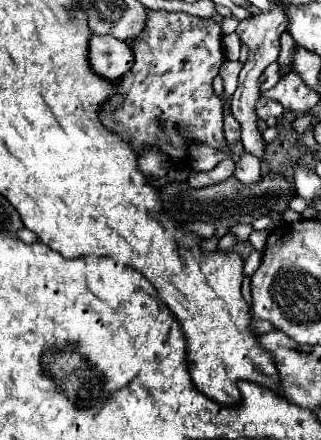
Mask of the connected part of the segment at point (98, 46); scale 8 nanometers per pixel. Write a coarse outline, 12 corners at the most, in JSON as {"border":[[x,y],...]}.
{"border":[[92,35],[90,65],[118,81],[134,65],[132,47]]}

